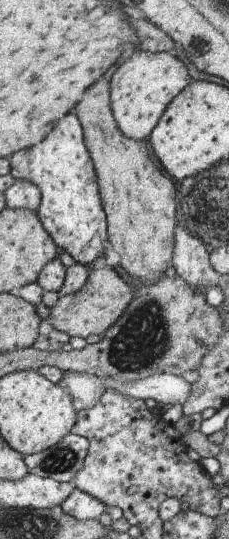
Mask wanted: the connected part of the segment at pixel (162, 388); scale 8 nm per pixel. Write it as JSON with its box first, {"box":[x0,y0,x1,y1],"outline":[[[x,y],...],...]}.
{"box":[104,373,192,407],"outline":[[[160,373],[141,378],[134,382],[123,380],[104,379],[105,388],[116,390],[124,396],[132,396],[136,400],[156,400],[157,403],[166,404],[167,407],[174,404],[186,404],[190,400],[192,386],[184,377],[170,373]]]}

